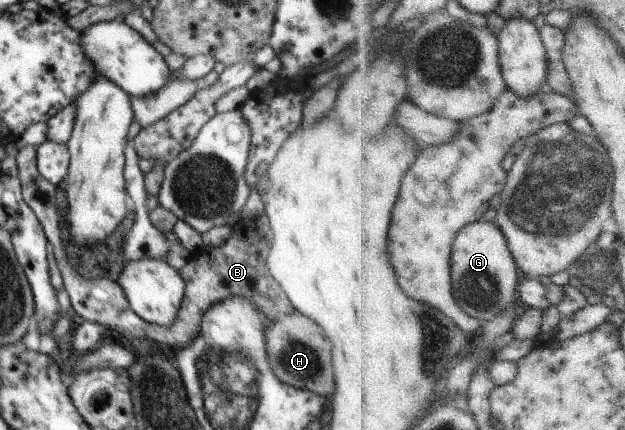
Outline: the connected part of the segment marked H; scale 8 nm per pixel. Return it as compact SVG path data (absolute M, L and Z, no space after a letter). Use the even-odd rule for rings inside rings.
M300 313L271 320L266 329L266 353L272 367L272 373L296 389L306 389L320 395L332 393L332 359L330 359L330 341L324 337L320 325Z

